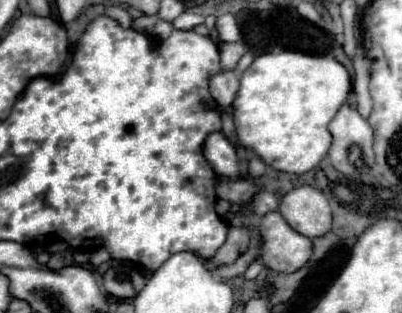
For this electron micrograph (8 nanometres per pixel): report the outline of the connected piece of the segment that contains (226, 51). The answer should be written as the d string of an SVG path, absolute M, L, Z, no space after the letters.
M220 42L218 48L220 48L222 68L236 68L236 62L238 62L240 56L246 52L246 44L242 44L242 42L234 42L234 44Z

